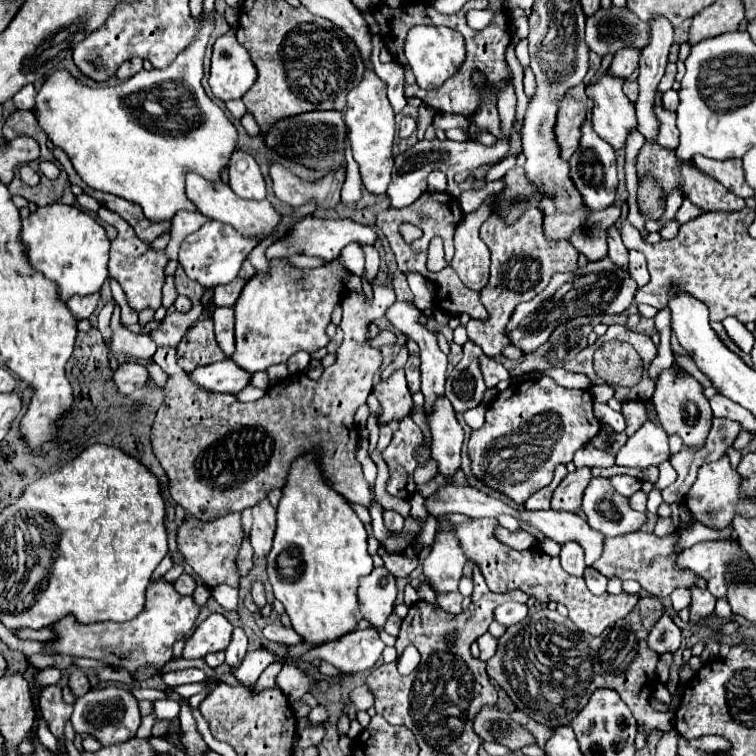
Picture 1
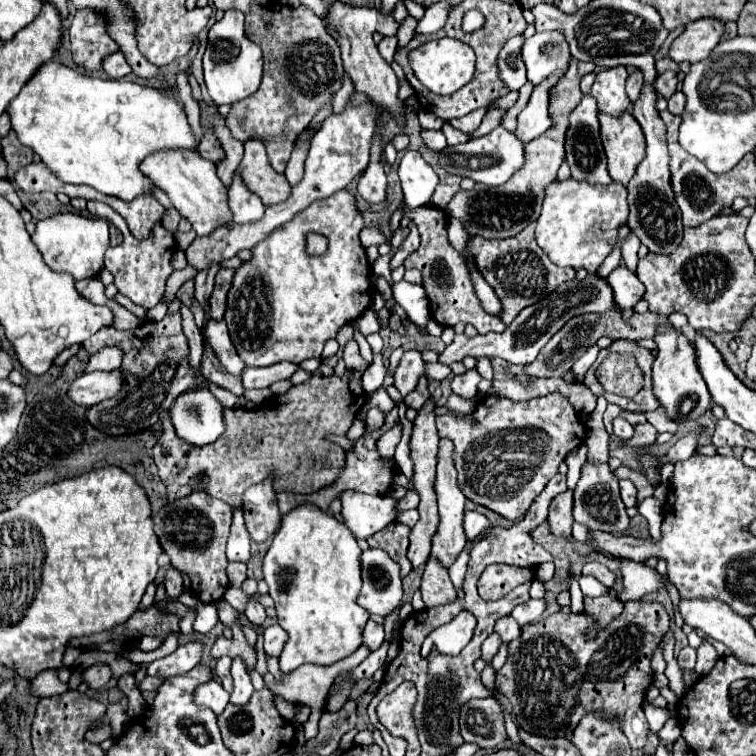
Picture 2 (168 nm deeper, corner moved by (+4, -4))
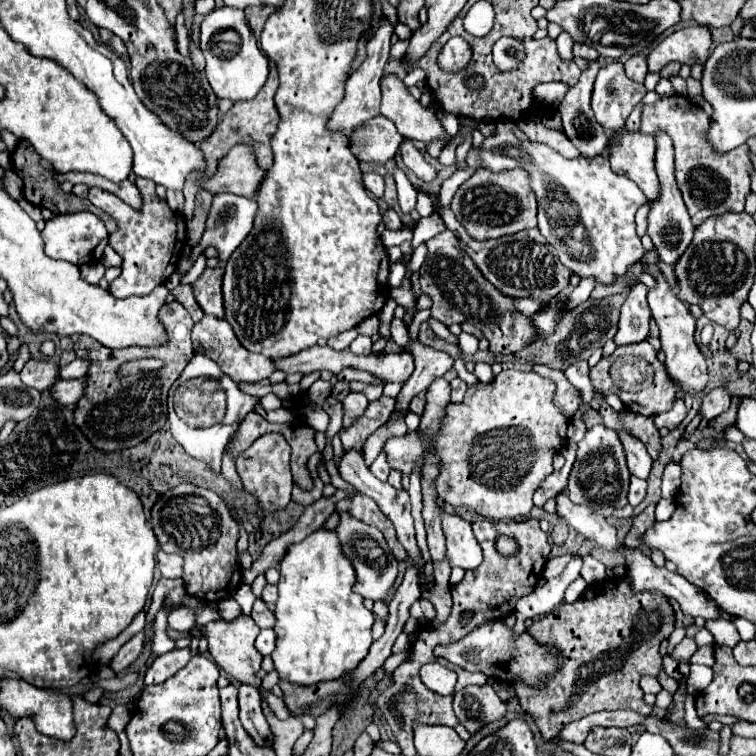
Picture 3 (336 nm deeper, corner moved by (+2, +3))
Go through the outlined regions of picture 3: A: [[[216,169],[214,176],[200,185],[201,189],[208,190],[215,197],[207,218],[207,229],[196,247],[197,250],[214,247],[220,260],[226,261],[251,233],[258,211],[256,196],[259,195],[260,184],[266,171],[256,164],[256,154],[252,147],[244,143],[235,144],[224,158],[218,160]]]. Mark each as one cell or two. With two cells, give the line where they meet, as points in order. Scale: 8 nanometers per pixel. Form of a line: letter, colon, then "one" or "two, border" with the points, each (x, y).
A: two, border (214, 195), (219, 192), (230, 192), (255, 199)

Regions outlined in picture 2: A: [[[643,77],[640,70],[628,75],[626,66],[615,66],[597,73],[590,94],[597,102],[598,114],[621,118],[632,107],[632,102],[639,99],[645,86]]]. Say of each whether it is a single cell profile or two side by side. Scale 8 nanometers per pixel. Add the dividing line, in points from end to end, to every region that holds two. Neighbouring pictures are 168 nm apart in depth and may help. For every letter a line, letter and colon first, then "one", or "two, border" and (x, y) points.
A: two, border (628, 75), (625, 81), (625, 92), (632, 101)

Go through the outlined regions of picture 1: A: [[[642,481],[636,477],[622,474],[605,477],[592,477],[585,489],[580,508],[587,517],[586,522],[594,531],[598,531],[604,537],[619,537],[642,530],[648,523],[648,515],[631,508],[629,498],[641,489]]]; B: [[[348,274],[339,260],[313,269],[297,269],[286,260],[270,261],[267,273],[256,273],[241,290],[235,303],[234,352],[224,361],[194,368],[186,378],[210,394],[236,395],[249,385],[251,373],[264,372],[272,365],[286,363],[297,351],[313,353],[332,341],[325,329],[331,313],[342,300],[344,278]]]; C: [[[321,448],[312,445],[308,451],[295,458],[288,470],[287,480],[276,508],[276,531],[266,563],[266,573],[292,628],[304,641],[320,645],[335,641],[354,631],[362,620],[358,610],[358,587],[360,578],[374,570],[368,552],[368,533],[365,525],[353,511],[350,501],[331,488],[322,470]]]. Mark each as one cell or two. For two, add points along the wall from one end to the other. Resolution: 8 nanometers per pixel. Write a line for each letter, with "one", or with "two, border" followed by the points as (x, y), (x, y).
A: two, border (610, 478), (610, 485), (619, 494), (628, 498)
B: two, border (229, 359), (239, 366), (249, 374)
C: one

